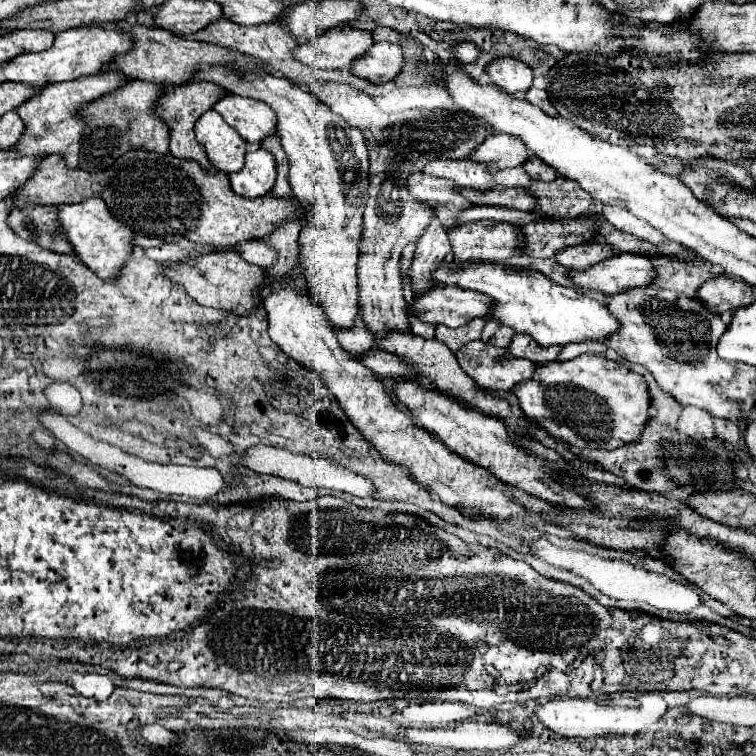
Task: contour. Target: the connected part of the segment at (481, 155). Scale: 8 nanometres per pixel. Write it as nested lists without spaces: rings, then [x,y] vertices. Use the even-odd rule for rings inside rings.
[[[492,134],[488,136],[476,150],[468,154],[468,160],[482,162],[490,172],[522,166],[528,160],[528,148],[522,140],[508,134]]]

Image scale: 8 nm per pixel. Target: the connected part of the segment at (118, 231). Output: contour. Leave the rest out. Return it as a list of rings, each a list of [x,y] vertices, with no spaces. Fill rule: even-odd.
[[[88,198],[80,204],[60,206],[58,216],[78,258],[88,268],[92,268],[92,272],[96,272],[96,276],[100,276],[102,280],[116,280],[116,276],[120,276],[120,268],[124,266],[124,260],[128,260],[128,256],[136,248],[134,232],[124,224],[120,224],[120,220],[116,220],[116,216],[108,212],[104,200],[100,198]]]

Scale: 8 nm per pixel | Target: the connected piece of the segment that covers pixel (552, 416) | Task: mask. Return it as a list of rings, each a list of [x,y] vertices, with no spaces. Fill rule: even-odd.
[[[582,354],[568,362],[548,362],[548,366],[540,366],[532,380],[518,384],[514,394],[520,400],[520,406],[528,420],[540,424],[548,430],[550,436],[560,438],[562,442],[576,448],[604,448],[616,450],[626,444],[640,442],[640,436],[648,422],[650,408],[650,390],[644,376],[628,370],[626,366],[602,356],[602,354]]]

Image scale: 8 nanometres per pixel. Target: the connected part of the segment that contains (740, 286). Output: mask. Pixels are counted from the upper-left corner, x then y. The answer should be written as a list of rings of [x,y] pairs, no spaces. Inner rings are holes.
[[[714,278],[704,282],[694,298],[708,308],[712,314],[724,314],[742,306],[748,306],[752,302],[752,288],[744,284],[742,280],[730,280],[730,278]]]

